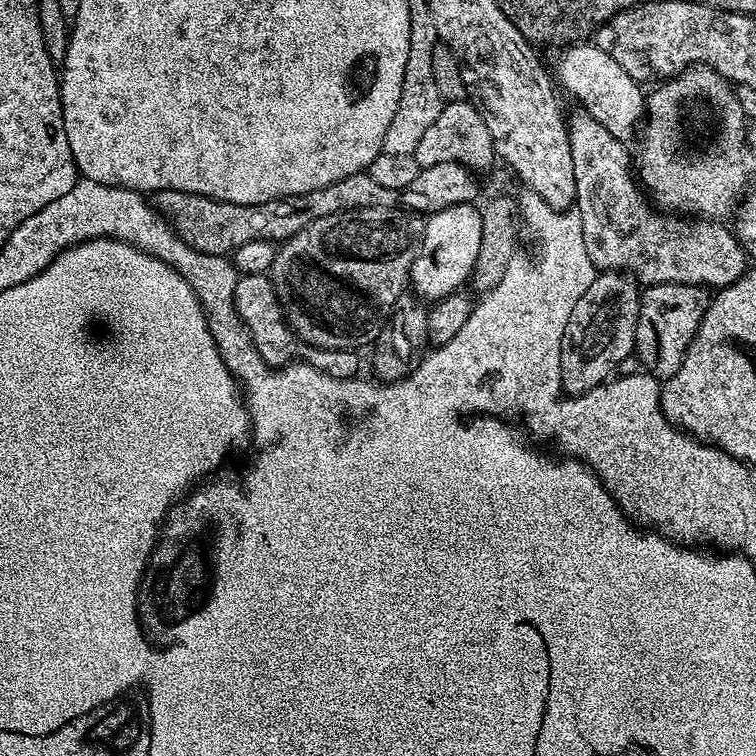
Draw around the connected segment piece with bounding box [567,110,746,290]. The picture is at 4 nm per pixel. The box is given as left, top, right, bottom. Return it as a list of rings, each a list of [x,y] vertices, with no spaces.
[[[576,110],[573,116],[567,121],[568,137],[570,138],[570,154],[574,158],[574,182],[576,183],[576,202],[575,211],[580,214],[582,222],[582,238],[586,238],[586,254],[590,254],[590,262],[598,270],[607,270],[609,272],[626,272],[637,285],[647,286],[649,284],[699,284],[708,290],[719,290],[728,284],[733,284],[737,278],[743,276],[746,271],[746,253],[736,238],[736,233],[731,227],[723,228],[723,223],[717,222],[712,218],[692,218],[683,224],[683,219],[676,218],[673,224],[668,224],[669,217],[661,214],[650,203],[649,197],[646,195],[645,189],[638,183],[637,177],[634,175],[634,160],[628,157],[628,148],[621,137],[610,134],[610,130],[606,130],[606,126],[602,126],[602,122],[598,122],[589,112]]]

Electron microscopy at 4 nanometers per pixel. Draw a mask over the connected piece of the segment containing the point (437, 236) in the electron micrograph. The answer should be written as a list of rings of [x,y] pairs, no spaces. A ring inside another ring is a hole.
[[[473,203],[456,204],[431,213],[425,221],[423,242],[420,244],[420,252],[415,262],[412,263],[409,276],[415,295],[423,301],[435,302],[459,291],[471,279],[481,238],[480,208]]]

